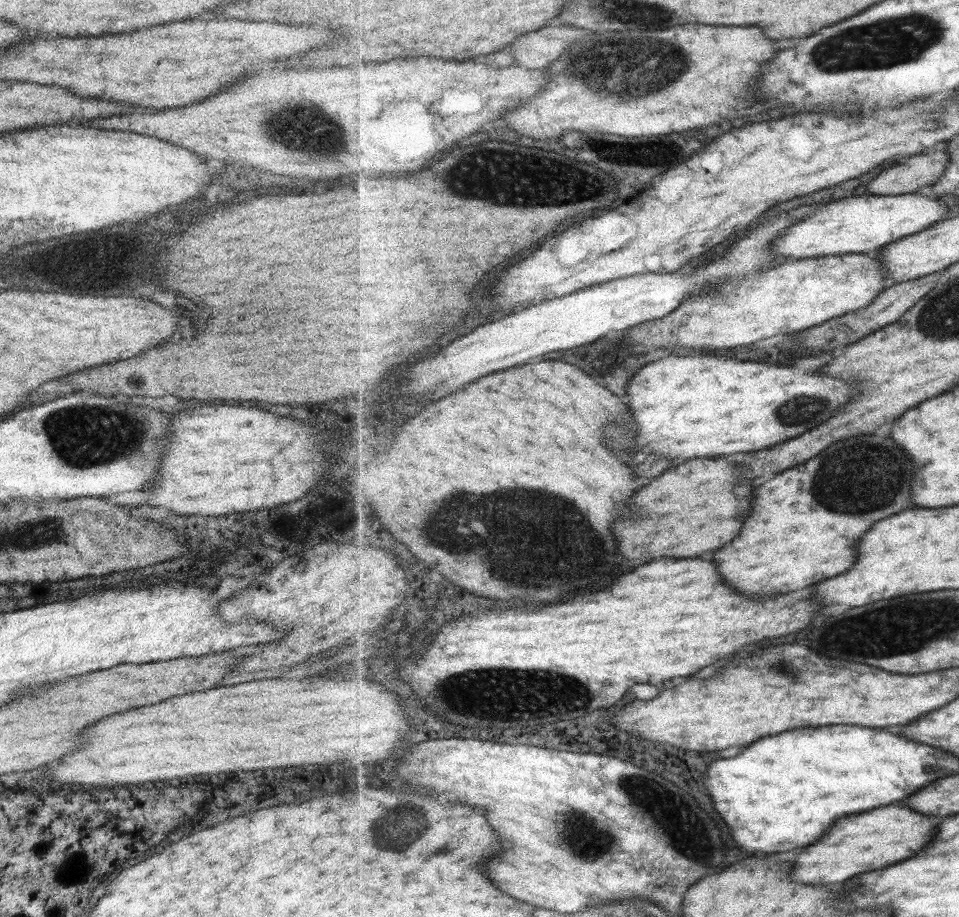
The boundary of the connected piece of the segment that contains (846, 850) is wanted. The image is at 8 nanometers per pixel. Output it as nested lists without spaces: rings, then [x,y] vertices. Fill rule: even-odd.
[[[897,804],[879,808],[875,812],[847,816],[847,820],[841,820],[835,828],[831,828],[825,840],[799,854],[795,880],[807,884],[843,884],[857,874],[881,870],[889,864],[909,860],[913,854],[921,854],[933,842],[937,826],[939,824],[929,816]]]

